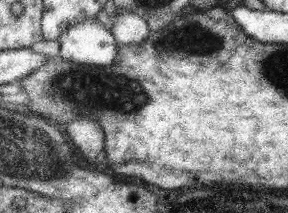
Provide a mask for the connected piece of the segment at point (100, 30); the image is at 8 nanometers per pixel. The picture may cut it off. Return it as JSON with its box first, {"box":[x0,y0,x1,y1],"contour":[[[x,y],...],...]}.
{"box":[59,17,119,70],"contour":[[[97,17],[71,26],[59,38],[59,58],[85,64],[89,70],[117,62],[119,45],[113,33],[104,28]]]}

